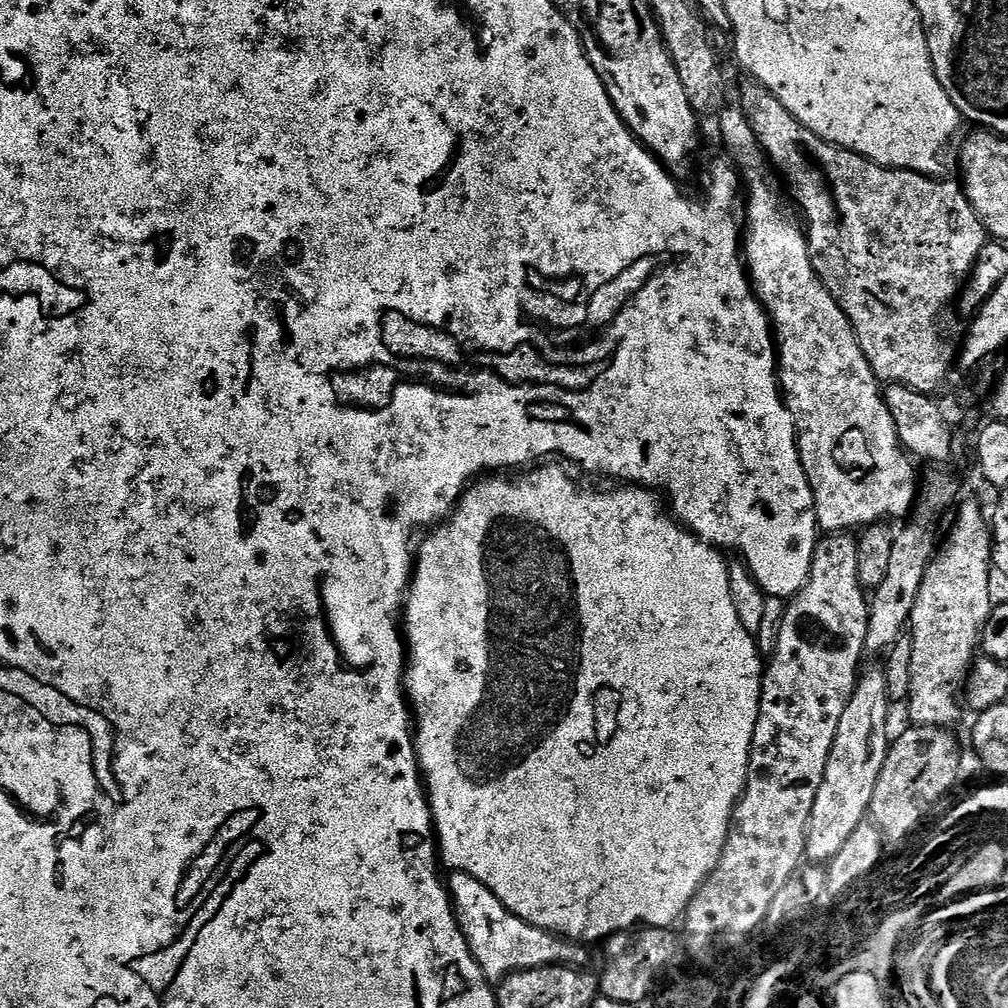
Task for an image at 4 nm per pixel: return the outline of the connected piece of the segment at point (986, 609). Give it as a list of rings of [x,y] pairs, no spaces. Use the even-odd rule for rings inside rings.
[[[968,500],[955,509],[956,521],[948,532],[948,541],[939,545],[933,555],[926,574],[922,578],[922,586],[918,590],[918,598],[914,602],[914,610],[910,621],[912,653],[910,654],[910,694],[906,701],[908,716],[913,725],[948,728],[960,716],[962,708],[962,685],[967,681],[972,665],[978,656],[982,644],[984,627],[992,616],[994,599],[992,600],[992,529],[989,517],[984,516],[980,504],[976,500]]]

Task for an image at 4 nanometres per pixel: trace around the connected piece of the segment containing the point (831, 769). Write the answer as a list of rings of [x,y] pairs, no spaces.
[[[865,667],[859,673],[850,702],[846,702],[846,710],[842,710],[842,722],[838,722],[838,734],[834,734],[834,746],[830,750],[830,758],[826,762],[824,781],[818,790],[818,798],[814,798],[814,810],[808,823],[808,846],[806,849],[807,859],[812,862],[830,861],[832,857],[839,854],[855,828],[866,820],[875,783],[878,782],[883,762],[886,760],[890,743],[890,735],[888,736],[890,701],[886,690],[886,678],[883,667],[867,668]]]

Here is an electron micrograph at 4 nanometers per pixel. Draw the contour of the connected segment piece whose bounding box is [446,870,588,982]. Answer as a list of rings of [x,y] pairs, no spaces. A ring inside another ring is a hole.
[[[449,871],[446,876],[448,895],[452,898],[452,910],[456,913],[473,958],[478,962],[482,974],[490,982],[499,982],[511,972],[550,968],[553,966],[584,966],[588,952],[583,943],[572,938],[547,932],[522,918],[515,916],[478,878],[465,872]]]

